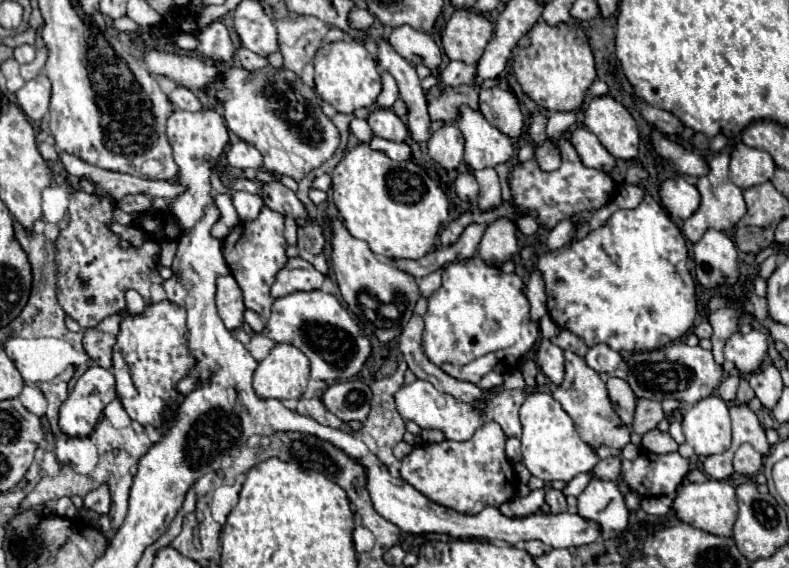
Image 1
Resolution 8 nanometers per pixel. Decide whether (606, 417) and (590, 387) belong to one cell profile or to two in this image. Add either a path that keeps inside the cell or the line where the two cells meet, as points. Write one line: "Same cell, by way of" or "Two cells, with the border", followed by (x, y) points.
Same cell, by way of (596, 404)

